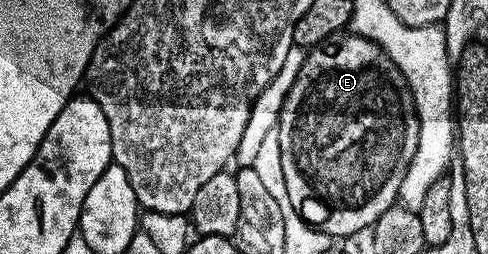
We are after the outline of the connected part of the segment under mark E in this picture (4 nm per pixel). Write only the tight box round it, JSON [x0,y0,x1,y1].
[279,33,419,235]

